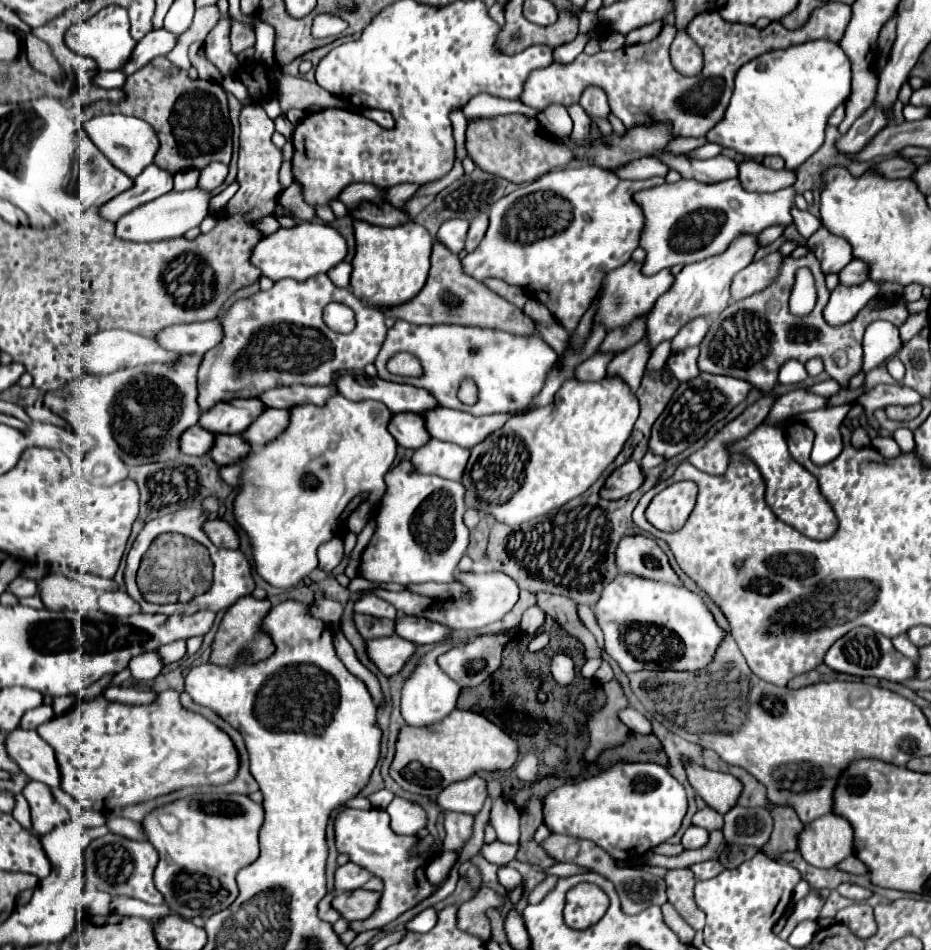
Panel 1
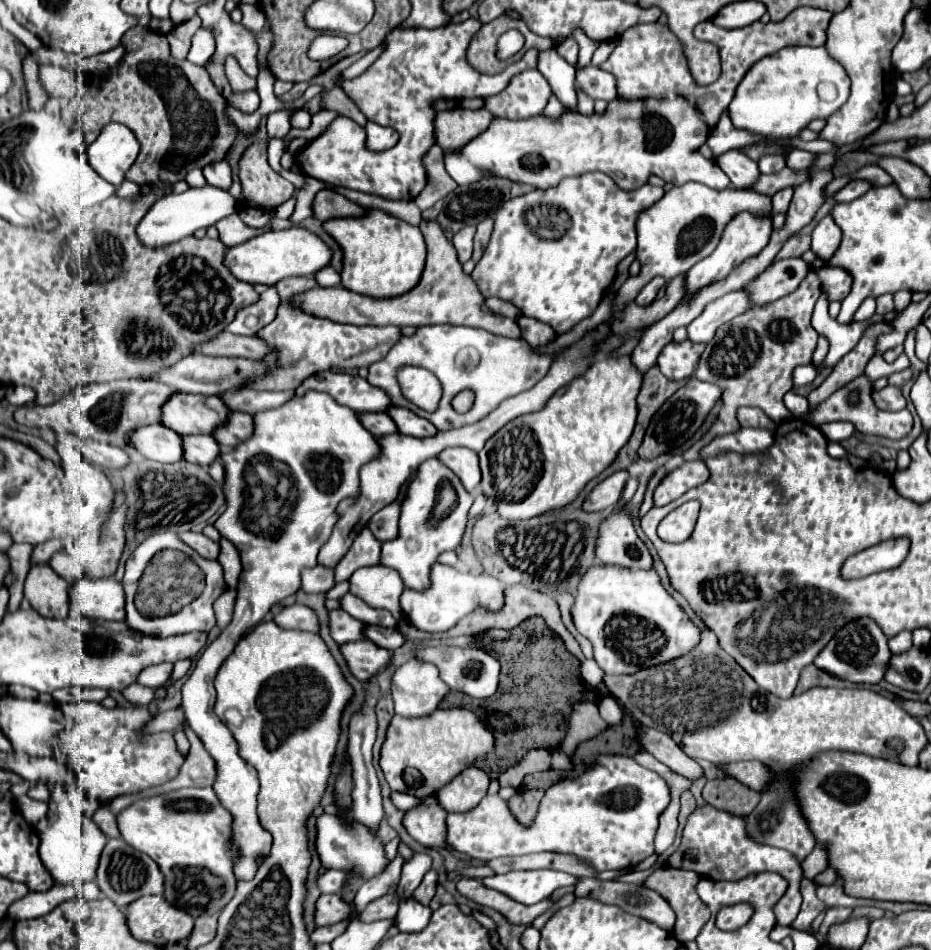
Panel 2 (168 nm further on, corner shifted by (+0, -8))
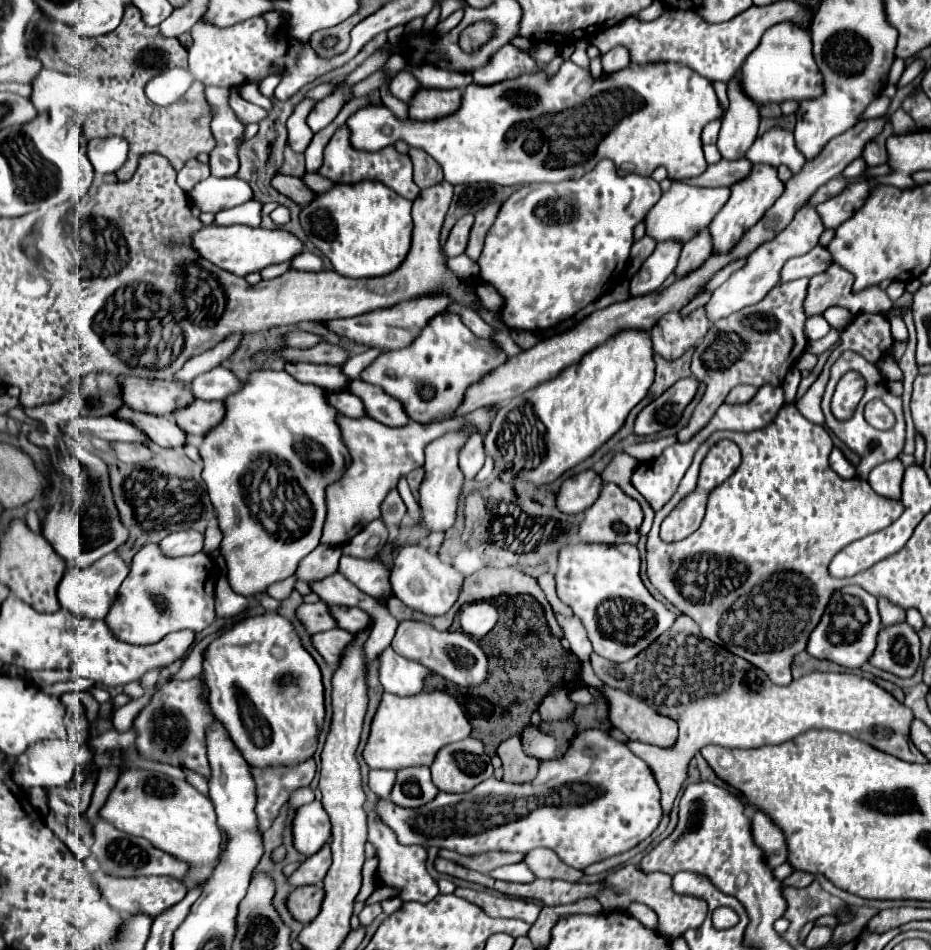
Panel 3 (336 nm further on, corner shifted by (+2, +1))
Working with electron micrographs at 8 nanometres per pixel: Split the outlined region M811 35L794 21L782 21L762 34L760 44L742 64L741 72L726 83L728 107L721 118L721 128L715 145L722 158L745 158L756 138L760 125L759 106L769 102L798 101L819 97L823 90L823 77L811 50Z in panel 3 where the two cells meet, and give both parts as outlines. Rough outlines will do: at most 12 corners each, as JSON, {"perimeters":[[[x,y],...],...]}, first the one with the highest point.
{"perimeters":[[[789,20],[762,34],[742,64],[759,106],[819,97],[807,28]],[[726,83],[728,107],[715,145],[722,158],[745,158],[760,125],[759,105]]]}

